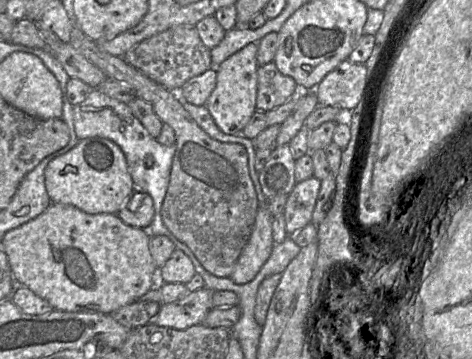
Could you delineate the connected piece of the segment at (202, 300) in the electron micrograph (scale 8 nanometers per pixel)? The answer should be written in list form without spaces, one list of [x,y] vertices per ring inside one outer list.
[[[202,287],[175,302],[163,303],[149,323],[178,330],[201,324],[213,309],[214,290]]]

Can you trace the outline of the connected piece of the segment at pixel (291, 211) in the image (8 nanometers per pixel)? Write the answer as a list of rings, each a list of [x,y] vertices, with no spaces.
[[[314,176],[296,183],[287,197],[284,218],[288,236],[311,222],[321,181]]]

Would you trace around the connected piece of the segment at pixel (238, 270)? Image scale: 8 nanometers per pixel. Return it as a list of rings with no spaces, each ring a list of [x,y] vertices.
[[[266,200],[265,205],[261,205],[258,208],[253,230],[251,232],[249,240],[245,245],[245,247],[243,248],[234,266],[234,270],[230,276],[230,278],[234,283],[245,284],[253,280],[254,277],[259,272],[259,270],[262,268],[262,266],[270,257],[274,246],[274,241],[272,237],[272,223],[273,223],[273,216],[271,215],[271,213],[267,208],[267,200]]]

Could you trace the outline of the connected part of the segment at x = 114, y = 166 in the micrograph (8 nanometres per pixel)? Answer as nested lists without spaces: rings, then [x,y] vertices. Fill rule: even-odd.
[[[101,137],[79,140],[70,151],[53,159],[45,169],[45,187],[52,203],[71,205],[88,214],[117,214],[134,190],[123,151]]]

